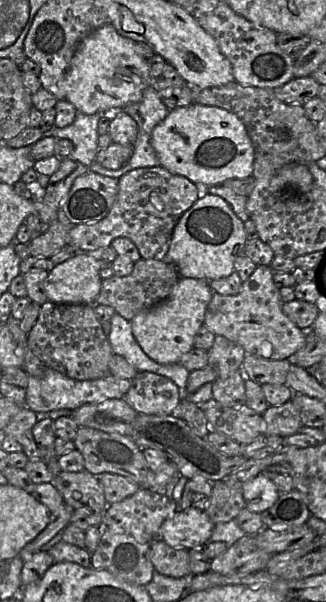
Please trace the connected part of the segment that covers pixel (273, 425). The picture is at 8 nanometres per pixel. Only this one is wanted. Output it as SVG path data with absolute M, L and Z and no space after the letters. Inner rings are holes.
M288 401L281 406L270 406L263 414L265 433L286 437L296 433L303 425L300 414L292 403Z

